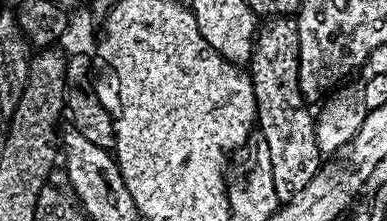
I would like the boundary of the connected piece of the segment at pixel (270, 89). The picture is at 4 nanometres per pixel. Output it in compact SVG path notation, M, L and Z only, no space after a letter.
M273 16L259 25L250 61L252 89L256 99L259 135L268 143L274 190L285 202L316 177L322 153L316 141L314 112L299 89L298 26L292 16Z

